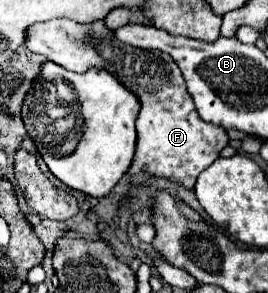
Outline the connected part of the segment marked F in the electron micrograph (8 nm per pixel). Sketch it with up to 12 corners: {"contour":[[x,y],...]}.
{"contour":[[104,20],[32,24],[28,50],[104,68],[138,96],[134,184],[194,188],[228,144],[164,52]]}

